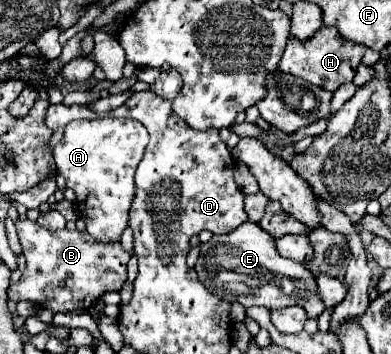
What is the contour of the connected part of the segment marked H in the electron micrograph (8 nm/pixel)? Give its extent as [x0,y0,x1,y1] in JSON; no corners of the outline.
[279,26,367,90]

